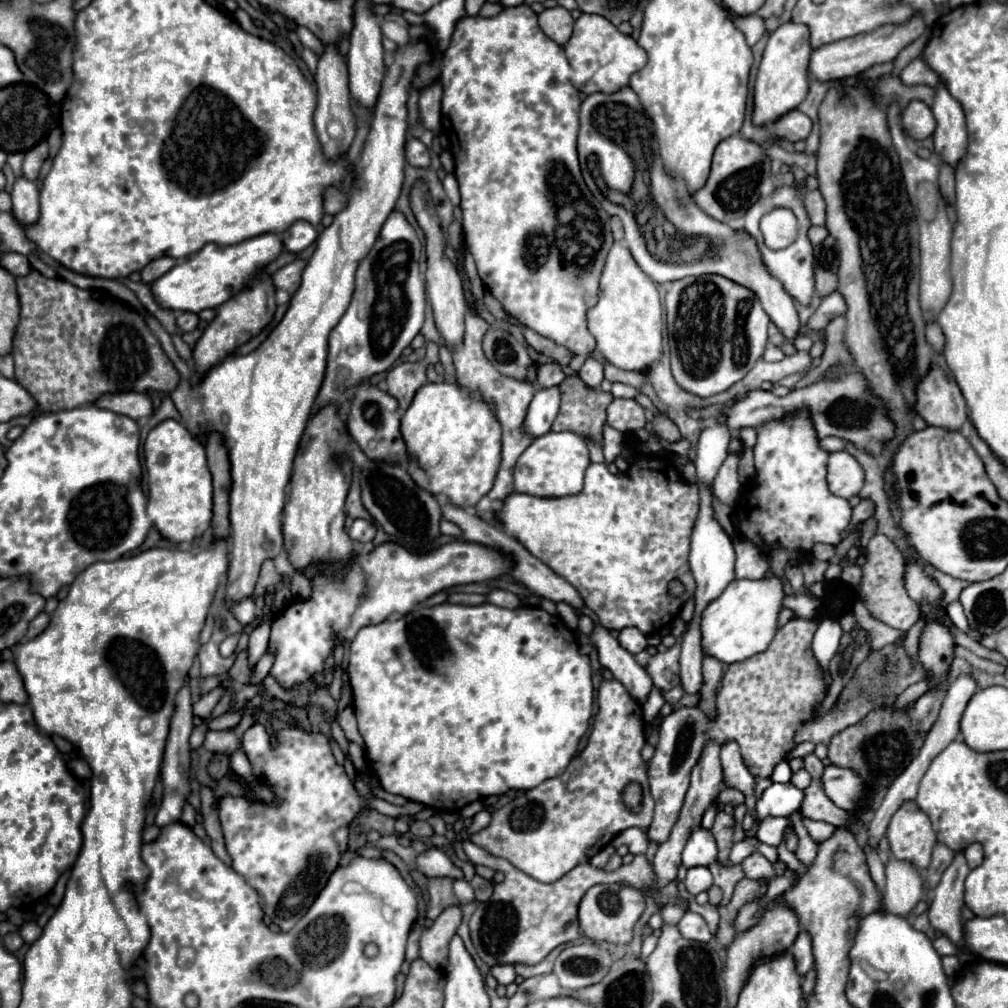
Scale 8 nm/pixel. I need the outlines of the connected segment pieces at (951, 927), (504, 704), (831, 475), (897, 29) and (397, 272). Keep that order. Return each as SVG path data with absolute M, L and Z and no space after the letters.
M954 853L952 865L944 871L938 887L934 889L934 899L928 909L928 917L934 929L942 931L952 943L960 945L964 931L960 923L960 909L964 905L964 881L970 869L964 853Z
M442 603L442 605L436 605L436 607L422 607L422 609L414 609L412 613L406 613L402 617L392 617L392 619L386 619L378 625L366 625L362 627L356 637L352 639L352 645L350 645L350 663L348 663L348 677L350 677L350 685L352 685L352 693L354 693L354 713L356 713L356 719L358 719L358 729L360 729L360 735L364 737L364 743L366 743L366 755L368 759L372 761L372 767L382 783L382 787L388 791L388 793L394 793L394 795L402 795L410 801L418 801L422 805L428 805L428 807L434 807L442 813L458 813L462 811L464 805L472 803L472 801L478 801L480 797L490 797L490 795L502 795L506 793L508 789L516 789L516 791L526 791L526 789L534 789L536 785L540 785L542 781L550 779L550 777L558 777L560 773L564 773L564 769L568 767L570 759L574 757L576 749L578 749L578 743L582 739L582 735L586 733L588 729L588 721L590 721L590 715L592 715L592 705L594 705L594 687L592 687L592 667L590 667L590 657L588 655L582 655L580 653L580 645L578 645L578 639L576 635L564 625L564 621L560 619L560 625L556 621L554 615L546 613L542 607L528 607L528 605L522 605L520 609L504 609L504 607L496 607L492 603L482 603L482 605L450 605L450 603Z
M846 451L830 453L828 457L828 487L834 495L850 499L858 495L864 485L864 471L860 463Z
M916 13L904 25L880 25L880 29L874 29L872 33L860 33L860 35L854 35L848 39L828 43L820 49L814 49L808 71L818 81L838 81L838 79L854 77L862 71L870 69L876 63L892 61L904 47L908 47L922 33L924 33L924 17L922 17L922 13Z
M394 209L382 225L376 245L360 261L352 303L330 333L328 369L314 413L316 409L336 401L348 387L354 387L376 373L388 371L402 355L404 347L408 347L420 333L426 309L424 281L418 271L420 253L422 245L414 227L408 223L404 213Z

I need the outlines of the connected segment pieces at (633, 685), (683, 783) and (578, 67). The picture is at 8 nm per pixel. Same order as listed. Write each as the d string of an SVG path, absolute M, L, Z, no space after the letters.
M596 627L590 641L598 649L600 663L612 671L612 675L628 689L632 699L646 703L654 685L648 673L636 663L634 655L628 653L604 627Z
M822 617L790 619L776 631L776 637L766 651L728 665L716 693L718 715L714 719L696 705L678 707L660 723L660 743L648 765L650 789L656 801L654 819L648 831L652 841L664 843L668 839L690 785L690 771L698 763L708 741L718 745L736 741L742 759L754 777L770 777L774 767L796 747L796 731L814 717L814 711L820 709L828 693L826 679L820 675L820 663L810 647L820 621Z
M582 13L576 19L574 33L572 33L568 45L564 45L564 49L566 49L568 61L574 69L574 75L570 81L578 91L582 91L586 95L616 93L616 89L622 89L628 85L632 73L640 71L646 65L646 53L636 43L636 39L620 33L606 17L596 17L596 15L588 15L588 13Z

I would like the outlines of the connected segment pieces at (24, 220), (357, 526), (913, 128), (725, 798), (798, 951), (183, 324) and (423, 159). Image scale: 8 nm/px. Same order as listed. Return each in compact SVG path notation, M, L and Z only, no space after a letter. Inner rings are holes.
M20 177L12 189L12 213L22 227L28 227L38 221L40 217L40 203L38 203L38 185Z
M354 519L354 523L352 523L352 527L350 527L348 533L350 533L350 537L352 537L354 541L368 543L368 541L374 539L376 527L374 527L370 521L366 521L366 519Z
M910 101L904 109L902 109L902 129L906 135L910 135L912 139L926 139L934 133L936 129L936 121L932 117L932 111L926 103L922 101Z
M724 788L717 797L718 805L731 804L734 807L744 803L744 795L734 788Z
M800 931L798 939L794 941L794 945L790 947L790 953L794 957L796 963L796 971L800 975L806 975L812 967L814 967L814 955L812 955L812 943L810 943L810 935L806 931Z
M182 311L182 313L178 313L178 327L180 327L180 331L182 333L186 333L186 331L194 331L196 327L198 327L198 321L200 321L200 317L196 315L196 313L190 313L190 311Z
M408 139L406 143L406 159L412 167L430 167L430 153L428 153L428 147L418 141L418 139Z

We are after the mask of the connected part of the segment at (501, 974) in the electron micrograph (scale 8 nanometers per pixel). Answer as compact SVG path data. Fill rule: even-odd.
M496 965L490 971L492 971L492 975L496 977L496 981L500 985L510 985L516 979L516 973L514 973L514 967L512 965Z

